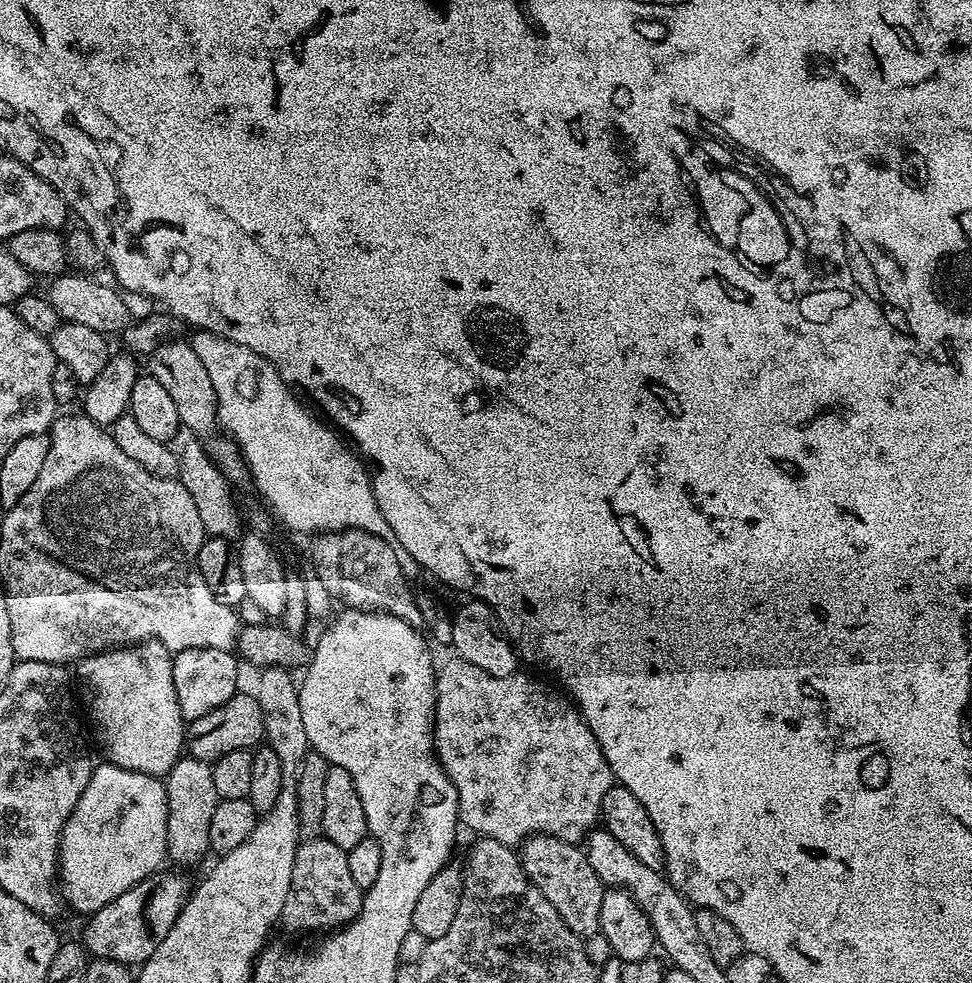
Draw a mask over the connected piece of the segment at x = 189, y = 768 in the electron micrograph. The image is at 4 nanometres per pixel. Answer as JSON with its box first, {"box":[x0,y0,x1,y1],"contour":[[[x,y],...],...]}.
{"box":[164,754,218,864],"contour":[[[187,754],[181,755],[176,765],[168,771],[164,789],[168,799],[168,856],[180,864],[196,864],[204,855],[209,855],[210,818],[214,815],[218,803],[212,764]]]}

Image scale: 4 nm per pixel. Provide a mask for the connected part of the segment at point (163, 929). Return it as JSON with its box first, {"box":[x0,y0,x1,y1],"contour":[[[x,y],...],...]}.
{"box":[82,870,185,966],"contour":[[[161,870],[130,886],[126,894],[118,894],[114,902],[87,917],[88,925],[84,928],[82,943],[88,949],[89,957],[110,958],[129,966],[145,964],[150,954],[158,950],[162,938],[170,934],[178,914],[184,908],[185,899],[184,880],[176,872]]]}

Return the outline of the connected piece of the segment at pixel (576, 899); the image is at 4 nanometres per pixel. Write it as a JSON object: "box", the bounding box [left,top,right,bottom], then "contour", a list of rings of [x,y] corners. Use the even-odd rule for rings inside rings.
{"box":[519,836,606,937],"contour":[[[530,836],[519,845],[520,865],[528,876],[528,881],[558,910],[562,922],[578,937],[589,936],[600,930],[602,898],[606,886],[594,874],[588,853],[583,847],[559,840],[553,836]]]}

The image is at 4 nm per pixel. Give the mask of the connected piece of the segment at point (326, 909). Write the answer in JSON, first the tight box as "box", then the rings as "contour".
{"box":[280,838,364,930],"contour":[[[304,838],[296,845],[294,874],[290,874],[290,890],[282,906],[280,920],[288,928],[335,930],[355,920],[364,901],[364,892],[350,874],[347,852],[323,838]]]}

